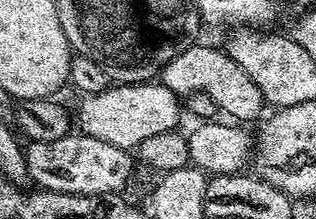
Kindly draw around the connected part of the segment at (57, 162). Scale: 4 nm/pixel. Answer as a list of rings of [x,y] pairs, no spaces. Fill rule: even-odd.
[[[69,134],[53,141],[29,143],[24,158],[29,181],[37,189],[45,192],[111,196],[123,193],[125,191],[123,188],[127,186],[128,179],[132,176],[133,157],[129,149],[110,146],[110,142],[102,142],[98,138],[83,134]]]

